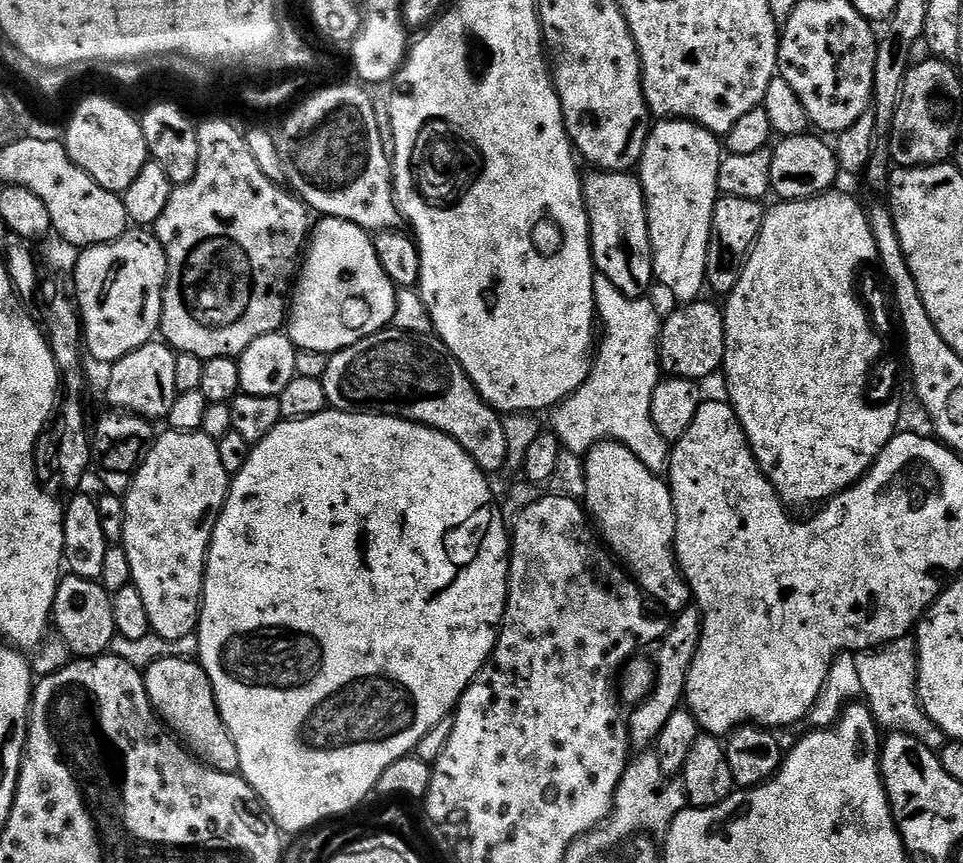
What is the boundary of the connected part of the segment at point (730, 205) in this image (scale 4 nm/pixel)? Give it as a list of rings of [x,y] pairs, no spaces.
[[[721,195],[714,206],[712,215],[712,233],[708,243],[708,265],[704,275],[707,287],[713,288],[720,298],[727,298],[738,286],[738,278],[744,269],[744,262],[748,253],[756,245],[758,234],[762,230],[765,205],[750,198],[734,198]]]

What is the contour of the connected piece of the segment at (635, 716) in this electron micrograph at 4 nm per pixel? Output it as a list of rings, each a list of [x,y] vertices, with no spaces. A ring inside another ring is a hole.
[[[689,606],[684,611],[675,613],[667,634],[663,636],[655,649],[655,652],[657,651],[656,656],[654,655],[655,685],[652,691],[648,693],[648,697],[632,711],[632,715],[626,720],[628,739],[633,749],[651,749],[655,745],[662,726],[666,726],[666,718],[670,718],[670,714],[674,714],[681,707],[682,701],[685,699],[684,687],[688,681],[690,666],[700,645],[701,631],[702,621],[699,608]]]

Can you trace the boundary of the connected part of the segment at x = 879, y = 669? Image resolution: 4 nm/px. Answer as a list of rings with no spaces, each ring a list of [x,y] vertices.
[[[911,635],[886,644],[883,648],[861,652],[856,656],[858,679],[862,681],[863,699],[881,729],[904,732],[913,736],[922,746],[939,750],[944,747],[944,731],[924,712],[916,691],[916,677],[920,670],[920,655],[916,653],[916,642]]]

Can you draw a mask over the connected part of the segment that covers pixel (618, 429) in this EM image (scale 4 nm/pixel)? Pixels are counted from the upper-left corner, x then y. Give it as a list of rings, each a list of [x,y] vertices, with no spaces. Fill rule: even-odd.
[[[594,275],[594,298],[596,299],[596,314],[599,323],[604,323],[604,341],[599,341],[594,352],[587,376],[580,380],[576,392],[571,392],[551,413],[551,431],[560,439],[561,449],[565,453],[580,452],[586,454],[601,440],[616,440],[626,446],[646,466],[646,470],[657,474],[663,473],[668,467],[670,442],[658,434],[650,418],[650,398],[654,394],[657,384],[662,379],[662,362],[658,353],[658,341],[662,327],[662,319],[651,304],[651,299],[641,298],[631,300],[626,294],[619,292],[610,282],[610,278]]]

